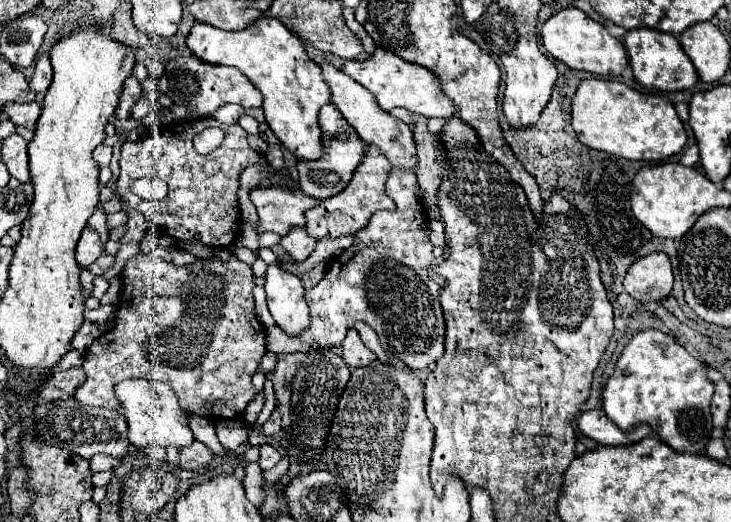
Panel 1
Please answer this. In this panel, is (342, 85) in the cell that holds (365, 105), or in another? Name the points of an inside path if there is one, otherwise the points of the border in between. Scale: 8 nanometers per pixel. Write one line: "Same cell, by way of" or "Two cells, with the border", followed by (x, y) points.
Same cell, by way of (355, 92)

